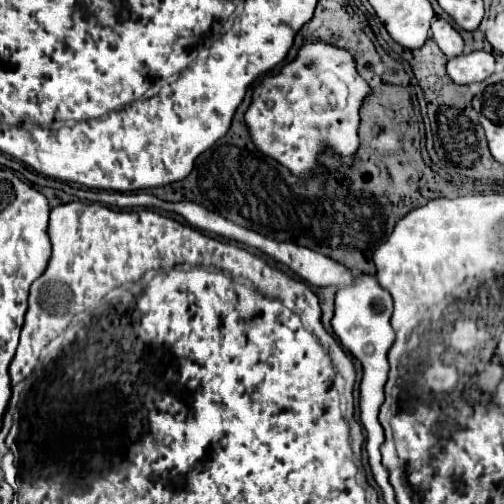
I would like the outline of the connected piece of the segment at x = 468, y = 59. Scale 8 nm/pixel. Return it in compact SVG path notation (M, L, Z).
M472 51L448 61L448 75L458 85L484 81L494 73L494 57L486 51Z

